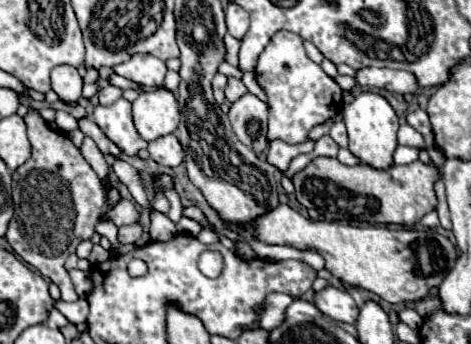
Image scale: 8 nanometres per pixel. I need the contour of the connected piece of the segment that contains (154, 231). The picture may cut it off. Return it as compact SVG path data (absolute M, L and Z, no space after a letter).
M153 211L149 235L151 235L151 241L169 241L177 235L177 229L175 229L175 223L167 215Z

